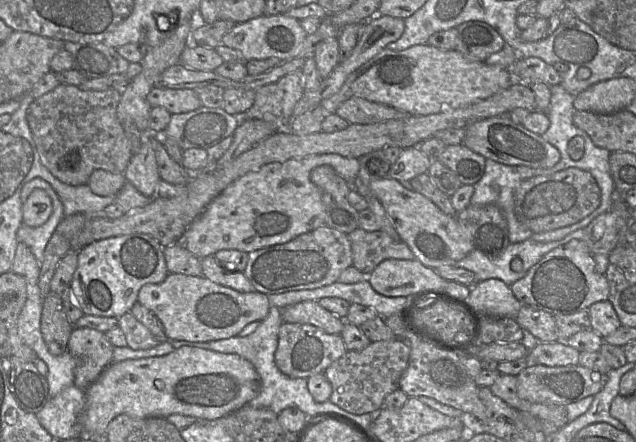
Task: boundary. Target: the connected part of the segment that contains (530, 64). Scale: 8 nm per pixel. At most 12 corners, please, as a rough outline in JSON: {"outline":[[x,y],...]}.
{"outline":[[538,57],[518,59],[508,69],[510,84],[560,85],[554,67]]}

